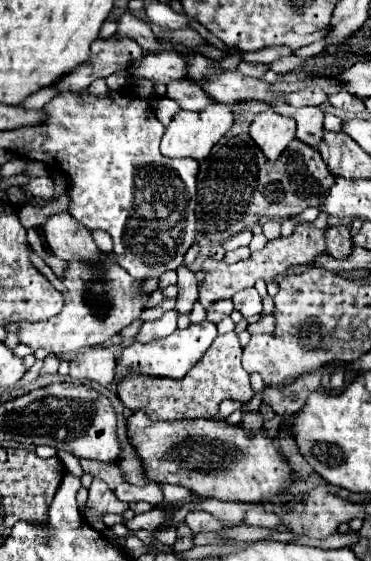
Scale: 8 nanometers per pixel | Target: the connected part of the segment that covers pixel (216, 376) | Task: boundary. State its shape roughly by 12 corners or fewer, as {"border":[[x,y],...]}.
{"border":[[235,332],[181,380],[129,372],[125,408],[151,420],[209,418],[253,398]]}

